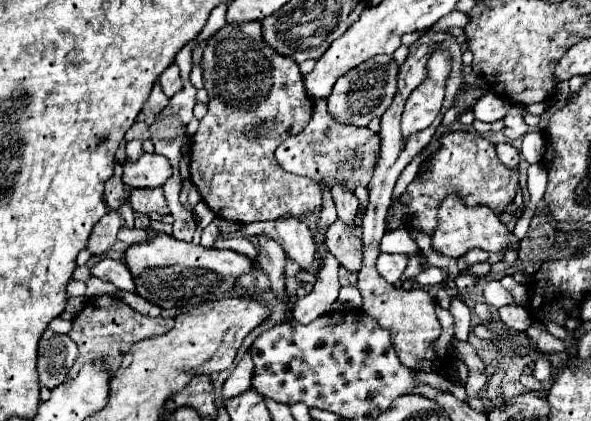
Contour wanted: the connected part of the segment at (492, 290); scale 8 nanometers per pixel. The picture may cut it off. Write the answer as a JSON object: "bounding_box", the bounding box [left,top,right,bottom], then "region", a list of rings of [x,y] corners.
{"bounding_box":[484,281,514,309],"region":[[[488,281],[484,287],[484,299],[492,309],[500,309],[504,305],[514,305],[514,297],[508,289],[500,285],[500,281]]]}

